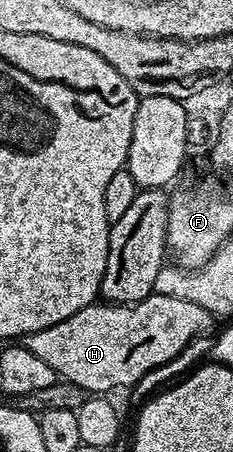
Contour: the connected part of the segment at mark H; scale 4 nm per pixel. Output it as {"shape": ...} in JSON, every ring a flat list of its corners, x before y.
{"shape":[[151,294,136,304,91,304,78,310,78,314,70,314,70,318,62,318,62,322,54,322,54,326,46,326,46,330,19,337,18,344,42,358,61,381,73,383,87,394,112,394,108,392,115,388,131,389,147,372,170,362,197,336,205,335,212,323,212,313,202,310,202,306,194,306,194,302]]}

